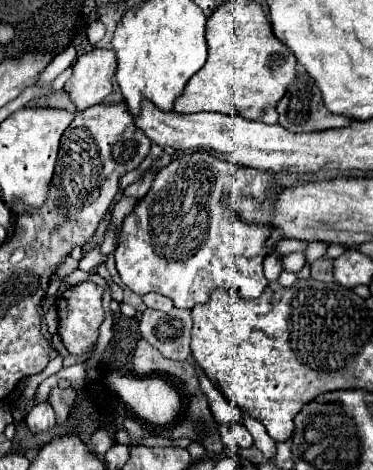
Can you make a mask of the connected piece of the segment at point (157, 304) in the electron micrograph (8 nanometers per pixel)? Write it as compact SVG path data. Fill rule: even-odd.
M146 293L146 295L142 297L142 301L146 303L146 307L158 309L158 311L164 311L164 313L168 313L168 311L174 307L174 303L170 301L170 297L160 295L160 293Z

